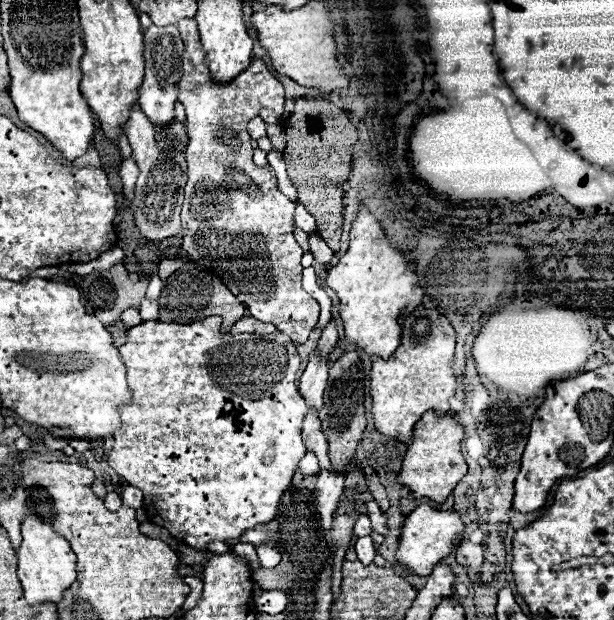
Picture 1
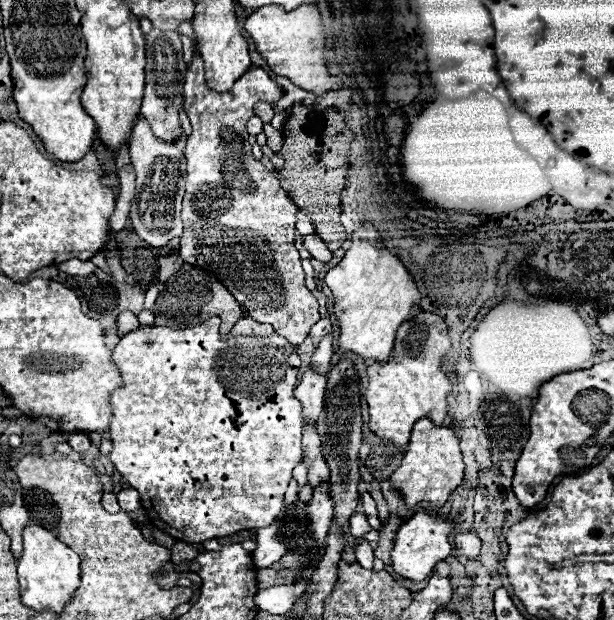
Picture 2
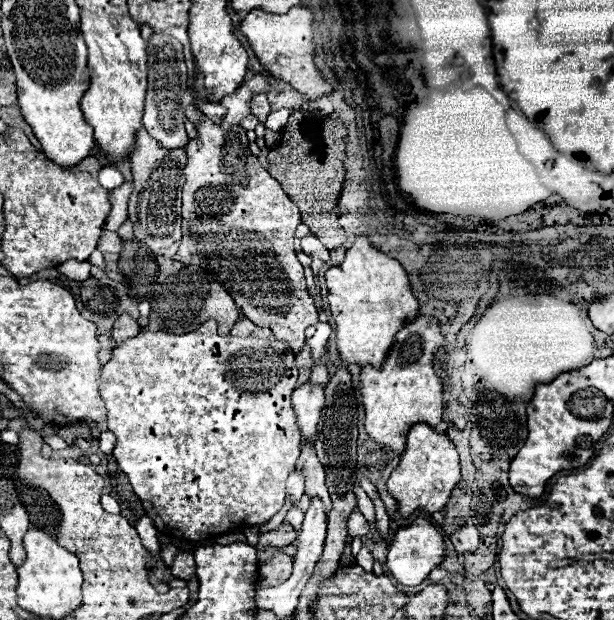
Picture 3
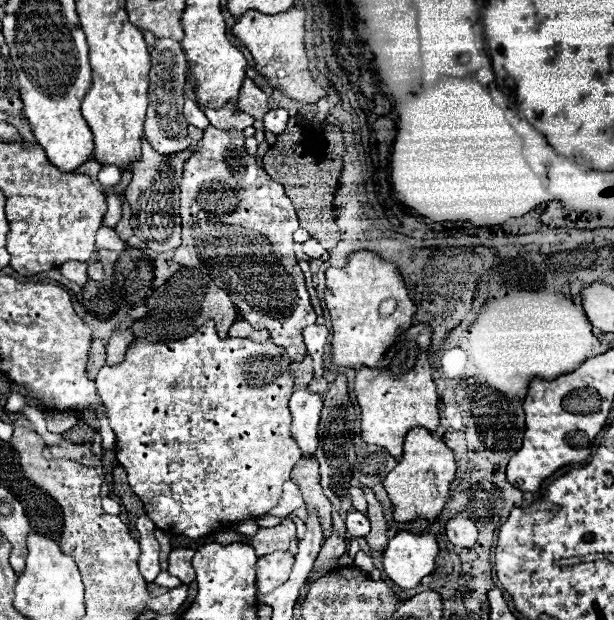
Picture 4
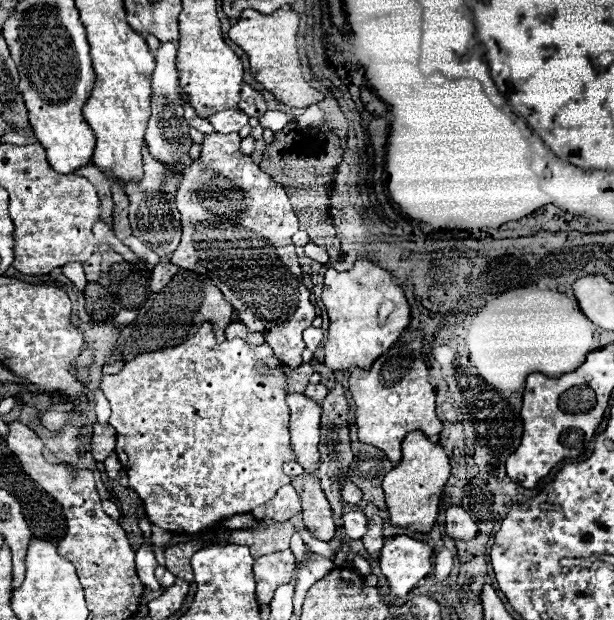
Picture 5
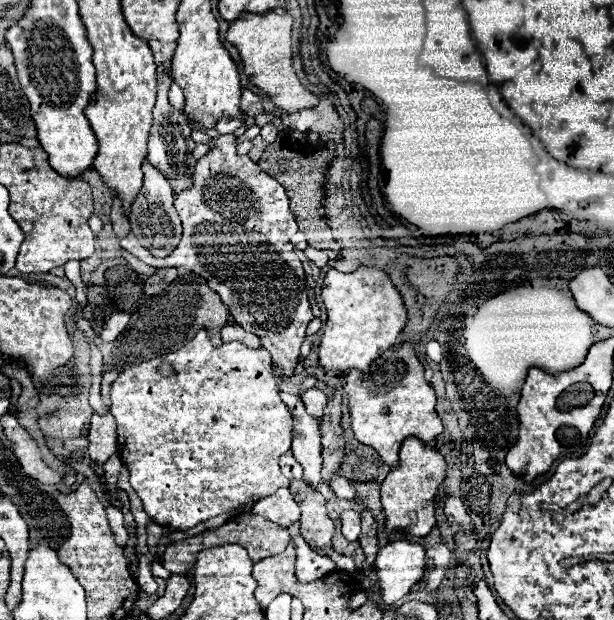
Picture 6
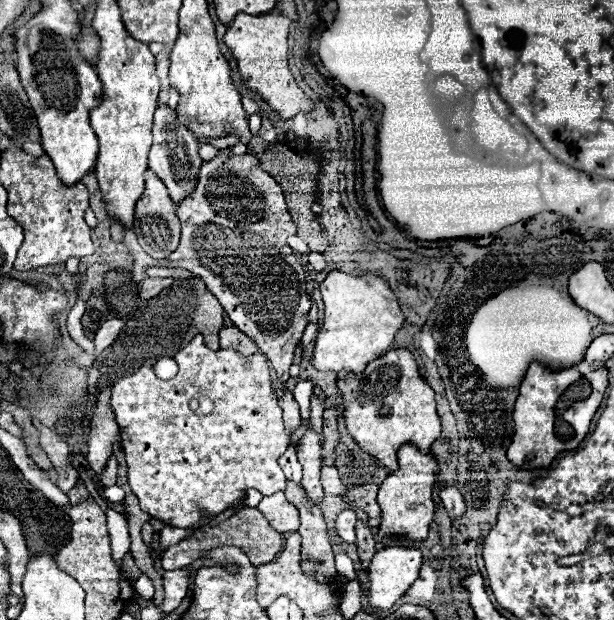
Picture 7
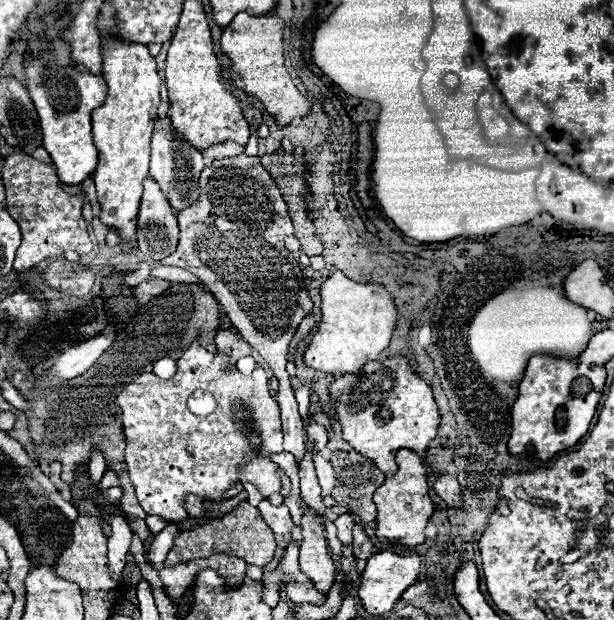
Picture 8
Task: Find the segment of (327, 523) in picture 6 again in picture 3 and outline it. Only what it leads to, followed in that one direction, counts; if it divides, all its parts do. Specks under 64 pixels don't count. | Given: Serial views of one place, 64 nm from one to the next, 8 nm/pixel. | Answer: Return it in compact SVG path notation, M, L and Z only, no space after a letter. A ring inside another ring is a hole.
M304 444L302 454L296 462L296 470L304 476L306 494L310 498L320 498L324 508L326 508L326 514L328 514L330 508L332 508L332 502L330 502L330 496L328 496L328 490L326 490L326 484L324 484L324 468L322 468L318 456L316 456L314 446Z

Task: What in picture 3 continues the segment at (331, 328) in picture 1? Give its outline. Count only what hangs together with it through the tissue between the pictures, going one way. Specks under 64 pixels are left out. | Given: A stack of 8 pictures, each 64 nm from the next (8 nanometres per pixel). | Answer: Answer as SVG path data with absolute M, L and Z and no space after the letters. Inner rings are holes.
M322 362L320 366L314 366L314 368L312 368L310 384L318 384L318 386L322 386L322 388L328 384L328 372L326 372L326 366L324 366L324 362Z

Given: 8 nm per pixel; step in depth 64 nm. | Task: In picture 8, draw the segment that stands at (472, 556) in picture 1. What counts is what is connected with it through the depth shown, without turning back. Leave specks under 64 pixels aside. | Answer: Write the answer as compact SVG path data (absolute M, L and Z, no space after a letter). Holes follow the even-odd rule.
M436 472L434 490L436 490L436 494L438 494L448 506L458 508L458 506L462 504L460 484L458 484L458 480L456 480L454 474L450 474L450 472Z

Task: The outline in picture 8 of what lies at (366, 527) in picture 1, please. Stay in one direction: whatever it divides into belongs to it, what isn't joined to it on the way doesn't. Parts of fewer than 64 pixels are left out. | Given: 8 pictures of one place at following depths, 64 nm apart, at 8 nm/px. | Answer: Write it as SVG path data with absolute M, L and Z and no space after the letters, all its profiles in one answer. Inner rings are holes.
M340 514L336 520L334 520L336 528L338 528L338 538L342 544L350 544L352 542L352 528L354 528L354 518L352 514Z

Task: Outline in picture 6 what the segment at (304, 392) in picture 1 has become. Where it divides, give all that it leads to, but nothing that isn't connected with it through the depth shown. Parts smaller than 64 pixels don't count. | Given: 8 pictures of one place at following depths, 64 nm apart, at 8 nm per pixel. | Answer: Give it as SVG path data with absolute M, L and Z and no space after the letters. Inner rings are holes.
M282 392L282 400L288 404L288 408L294 410L296 438L292 440L292 454L304 468L304 482L310 488L320 490L320 484L322 484L322 478L320 478L320 470L322 470L320 422L306 414L306 408L296 394Z

